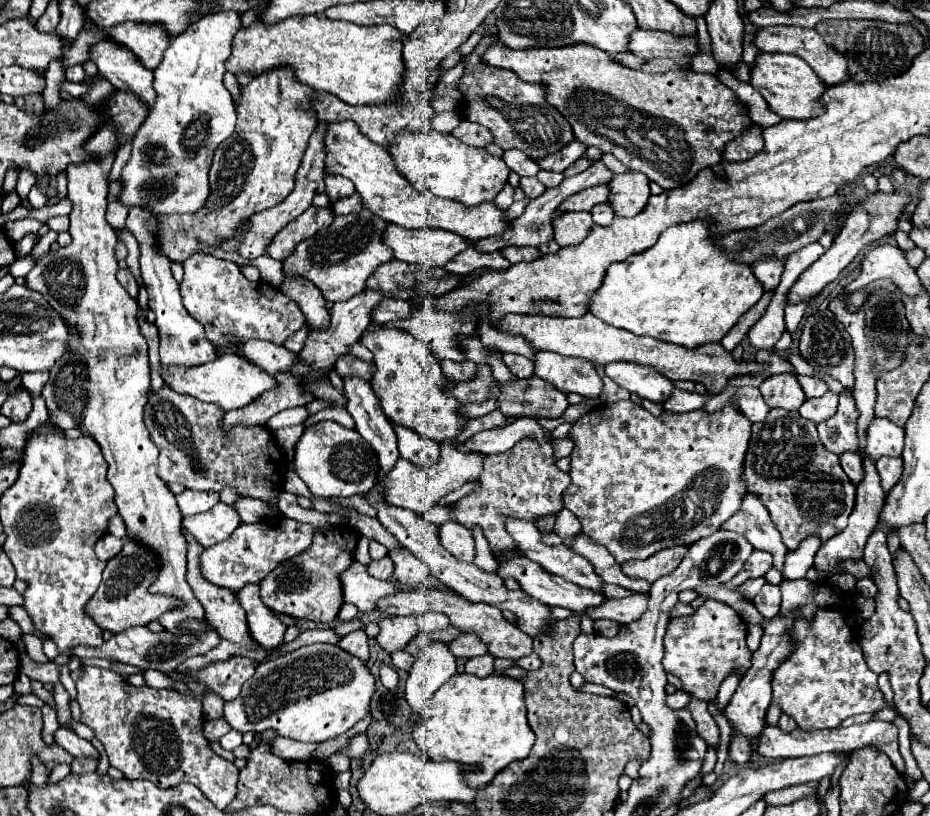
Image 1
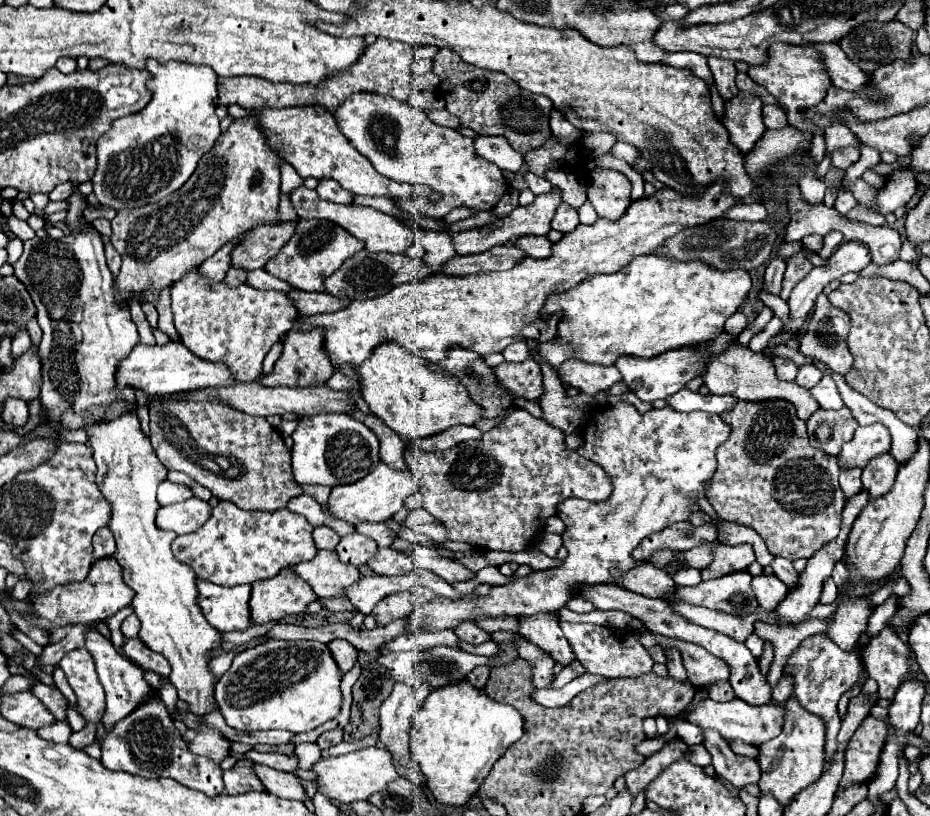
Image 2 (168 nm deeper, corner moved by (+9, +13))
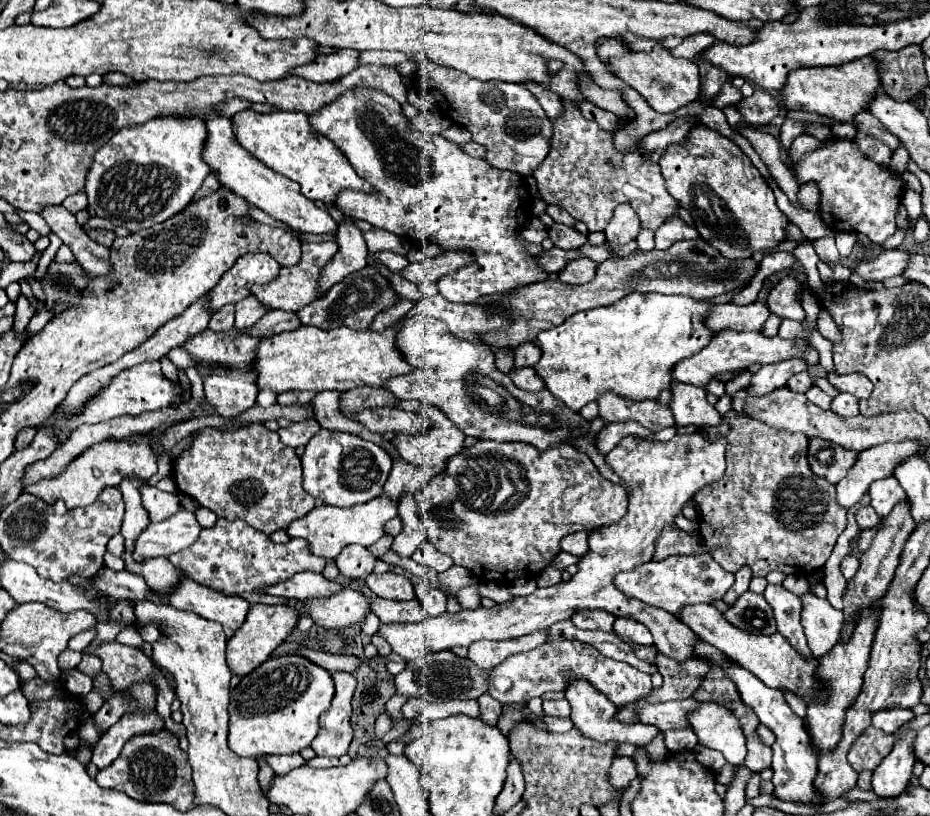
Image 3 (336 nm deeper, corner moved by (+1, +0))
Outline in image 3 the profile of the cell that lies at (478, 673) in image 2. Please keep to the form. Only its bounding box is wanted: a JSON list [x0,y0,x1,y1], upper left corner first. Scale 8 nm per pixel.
[478,693,502,727]

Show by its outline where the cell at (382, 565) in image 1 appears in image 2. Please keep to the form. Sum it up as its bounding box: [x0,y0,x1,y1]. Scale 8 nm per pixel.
[336,532,378,566]

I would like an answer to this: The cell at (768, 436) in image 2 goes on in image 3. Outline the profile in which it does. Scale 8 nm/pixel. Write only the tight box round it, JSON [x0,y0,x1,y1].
[694,411,846,577]

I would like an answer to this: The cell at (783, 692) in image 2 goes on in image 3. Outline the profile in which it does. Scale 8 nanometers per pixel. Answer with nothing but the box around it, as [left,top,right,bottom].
[764,585,812,657]

